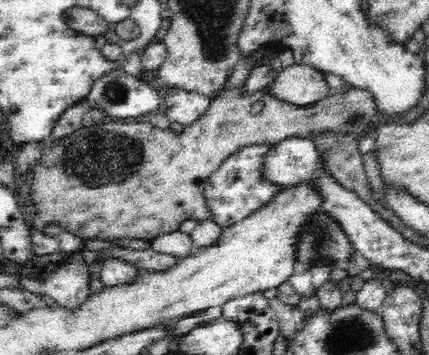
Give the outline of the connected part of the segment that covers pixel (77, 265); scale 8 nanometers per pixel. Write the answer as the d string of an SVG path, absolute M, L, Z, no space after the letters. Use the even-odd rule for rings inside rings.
M80 250L69 256L61 266L48 275L45 281L34 280L34 278L28 278L28 276L20 276L18 280L23 290L35 294L48 294L58 305L78 306L90 295L88 265L82 259L82 252Z

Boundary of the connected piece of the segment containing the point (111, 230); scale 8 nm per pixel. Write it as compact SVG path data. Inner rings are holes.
M241 82L237 88L228 89L228 92L211 99L211 102L204 114L192 122L188 128L183 128L182 132L175 133L169 130L164 130L150 124L138 121L123 121L120 122L104 122L104 124L96 124L94 126L88 125L88 128L82 130L75 130L70 136L56 139L49 147L43 150L42 155L38 158L36 165L32 166L31 172L28 172L29 182L31 183L31 205L33 206L33 218L30 223L37 232L42 232L50 225L50 222L56 222L66 232L72 232L74 236L80 238L81 241L92 239L100 239L111 241L116 238L136 238L136 240L151 241L157 236L168 234L170 232L178 231L180 224L184 220L192 219L197 222L202 222L210 218L209 210L205 203L204 187L205 180L220 166L221 161L225 157L230 157L233 152L236 152L243 145L253 144L275 144L284 140L289 136L312 136L313 133L321 133L322 131L333 131L340 133L349 133L356 135L368 126L374 114L376 114L375 98L372 94L361 90L360 88L348 89L348 92L333 92L330 97L324 97L322 100L315 102L308 106L293 105L289 102L280 100L274 97L271 93L258 91L254 93L247 93L245 89L246 84Z

